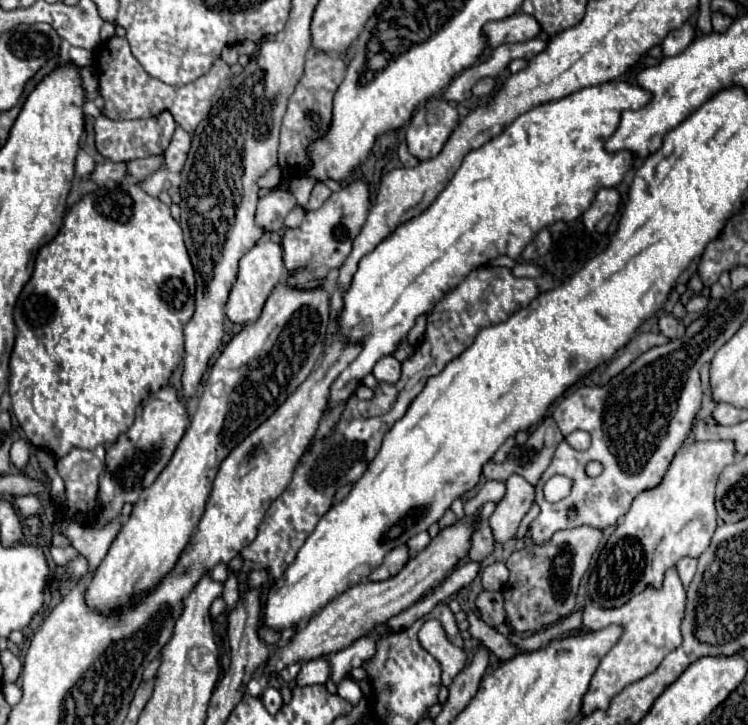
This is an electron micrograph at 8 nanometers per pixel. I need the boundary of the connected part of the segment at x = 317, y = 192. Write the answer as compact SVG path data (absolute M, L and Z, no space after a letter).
M316 183L314 185L314 189L312 189L312 193L310 193L310 201L308 201L308 209L312 211L312 209L318 209L328 197L332 195L332 191L324 185L324 183Z

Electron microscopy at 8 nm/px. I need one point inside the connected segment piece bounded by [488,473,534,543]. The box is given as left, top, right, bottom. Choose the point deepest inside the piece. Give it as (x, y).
(504, 521)

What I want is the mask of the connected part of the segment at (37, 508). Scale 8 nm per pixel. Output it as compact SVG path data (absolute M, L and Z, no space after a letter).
M16 496L13 504L22 517L38 514L43 509L42 502L36 496Z

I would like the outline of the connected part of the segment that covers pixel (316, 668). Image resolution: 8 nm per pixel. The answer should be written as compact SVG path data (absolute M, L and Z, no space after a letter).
M324 657L320 659L312 659L312 661L304 661L302 669L296 677L296 685L306 687L306 685L316 685L316 683L326 683L330 673L330 665Z

